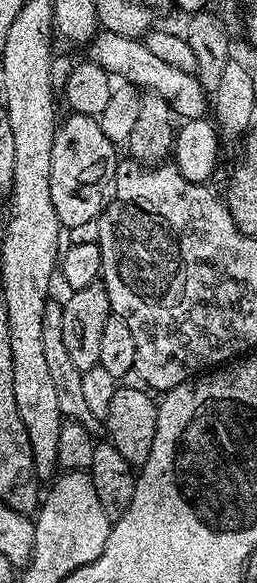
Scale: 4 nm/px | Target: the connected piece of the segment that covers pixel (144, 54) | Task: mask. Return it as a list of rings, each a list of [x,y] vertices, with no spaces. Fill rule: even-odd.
[[[99,30],[90,40],[88,50],[89,62],[100,65],[105,71],[110,72],[111,76],[133,84],[135,88],[143,89],[151,95],[164,97],[164,101],[168,101],[179,120],[200,119],[207,114],[208,93],[200,85],[197,75],[189,75],[181,69],[175,69],[173,65],[167,65],[161,57],[152,53],[152,49],[148,49],[148,45],[142,39],[120,37],[120,33]]]

